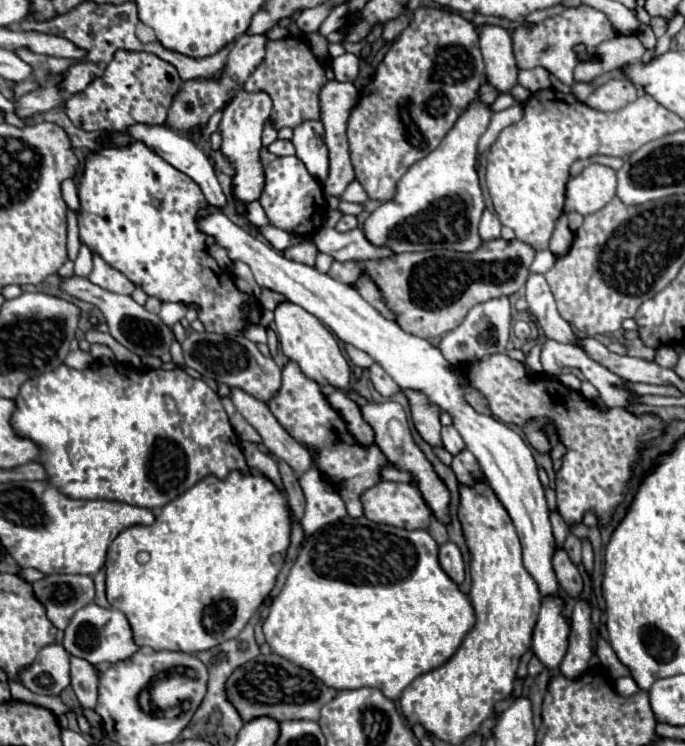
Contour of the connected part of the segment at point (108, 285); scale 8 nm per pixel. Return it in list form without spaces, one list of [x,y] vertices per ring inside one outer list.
[[[92,253],[92,259],[94,259],[94,269],[92,273],[88,275],[88,279],[108,291],[114,291],[114,293],[124,293],[124,295],[130,295],[136,285],[126,277],[122,275],[120,271],[116,271],[114,267],[110,267],[98,253]]]

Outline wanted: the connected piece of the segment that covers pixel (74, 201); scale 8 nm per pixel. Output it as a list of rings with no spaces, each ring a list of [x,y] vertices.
[[[66,179],[66,181],[62,183],[62,195],[64,195],[64,201],[68,203],[68,207],[70,207],[74,213],[78,213],[80,201],[78,201],[78,193],[76,193],[76,183],[74,183],[72,179]]]

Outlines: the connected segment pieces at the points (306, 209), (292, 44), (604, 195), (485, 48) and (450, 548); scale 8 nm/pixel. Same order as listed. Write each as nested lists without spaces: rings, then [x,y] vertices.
[[[278,157],[266,167],[266,189],[260,197],[260,205],[274,227],[296,233],[300,237],[314,233],[322,225],[324,217],[324,201],[320,195],[322,185],[312,179],[298,157]]]
[[[288,37],[288,39],[266,43],[266,57],[244,83],[244,91],[248,93],[264,91],[270,95],[272,99],[270,123],[274,125],[274,129],[282,129],[282,127],[296,129],[304,121],[320,119],[318,93],[324,85],[326,85],[324,69],[320,67],[308,45],[300,39]]]
[[[590,163],[584,167],[584,171],[576,177],[570,177],[566,185],[566,203],[564,203],[564,213],[580,213],[580,215],[590,215],[600,211],[606,203],[610,203],[616,197],[616,171],[598,163]]]
[[[484,25],[480,51],[486,65],[486,79],[498,93],[510,93],[518,85],[518,67],[512,53],[512,39],[504,27]]]
[[[444,543],[440,545],[440,553],[438,553],[438,561],[442,571],[454,581],[454,583],[462,583],[464,581],[464,561],[462,561],[462,553],[458,551],[458,547],[454,543]]]

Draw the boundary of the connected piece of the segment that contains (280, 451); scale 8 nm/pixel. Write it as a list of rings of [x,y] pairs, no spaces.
[[[230,387],[230,399],[234,403],[234,407],[238,409],[238,413],[258,431],[258,435],[262,437],[262,443],[282,461],[286,461],[296,475],[302,475],[310,469],[312,457],[310,451],[306,447],[302,447],[300,443],[296,443],[286,431],[284,427],[280,427],[280,423],[276,421],[276,417],[270,413],[268,405],[256,397],[252,397],[250,393]]]

